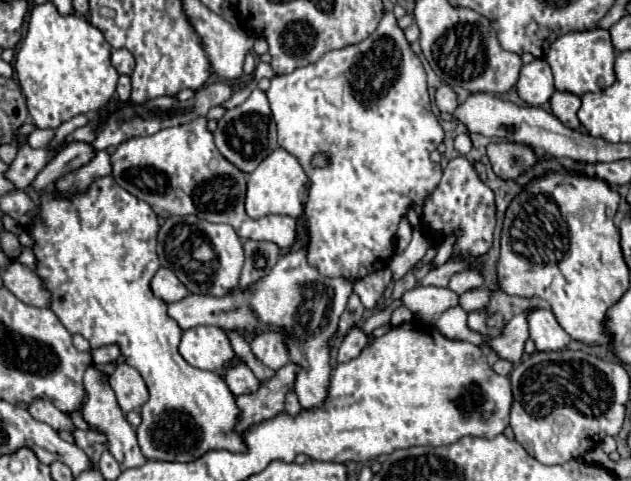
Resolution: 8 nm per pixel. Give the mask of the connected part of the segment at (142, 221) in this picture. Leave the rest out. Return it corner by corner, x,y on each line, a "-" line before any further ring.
108,175
96,179
88,191
74,193
70,197
60,197
56,189
42,193
36,209
30,211
28,217
30,225
26,231
34,239
32,251
36,257
34,273
50,291
50,309
70,333
82,331
82,337
88,339
92,349
118,345
126,363
142,375
150,391
150,399
142,407
142,423
136,431
142,453
148,459
188,463
212,449
244,451
242,435
234,431
240,417
234,395
218,373
196,369
184,361
178,353
182,329
168,317
168,305
150,289
150,279
160,269
156,255
158,221
152,207
130,195
112,179
112,175

